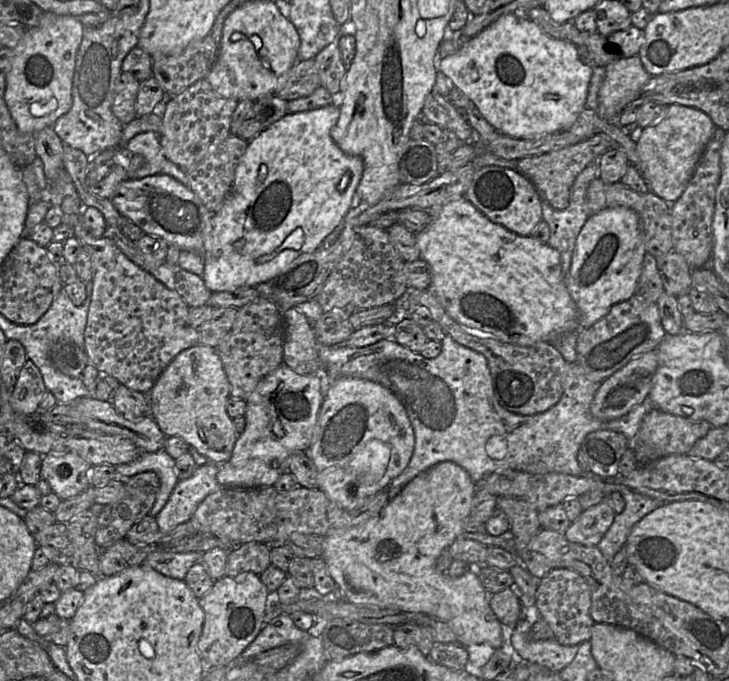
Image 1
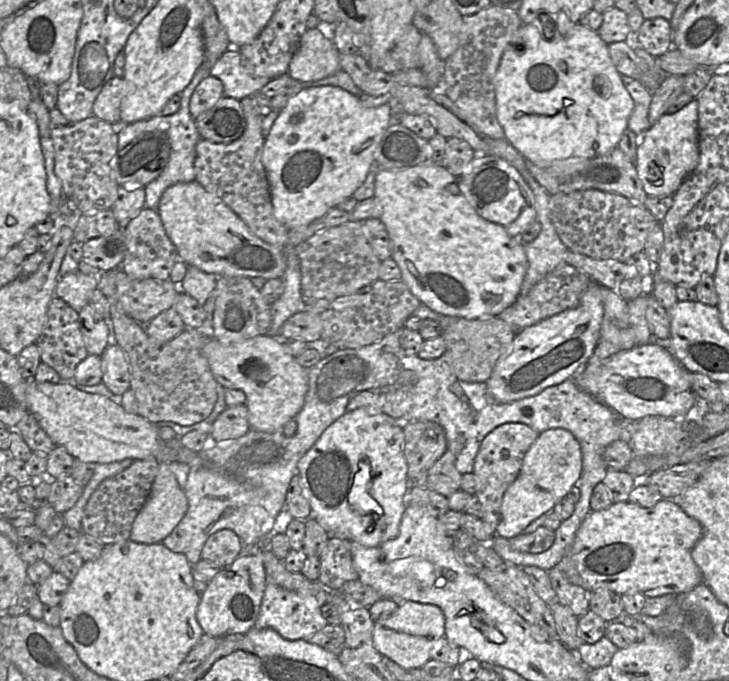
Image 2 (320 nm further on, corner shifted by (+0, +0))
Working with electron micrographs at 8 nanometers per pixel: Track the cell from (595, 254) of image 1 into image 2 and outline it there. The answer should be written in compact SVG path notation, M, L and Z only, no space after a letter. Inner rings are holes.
M591 279L581 295L578 305L548 317L536 324L516 332L509 349L498 359L492 374L486 381L489 394L499 403L508 403L534 396L544 389L574 378L592 355L600 338L600 328L604 315L601 285Z

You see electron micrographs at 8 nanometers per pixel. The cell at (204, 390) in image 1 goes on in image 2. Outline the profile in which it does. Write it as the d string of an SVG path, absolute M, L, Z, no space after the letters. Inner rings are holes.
M365 407L347 412L334 421L297 463L297 475L305 491L313 518L330 538L377 547L399 532L410 482L404 455L404 421L385 413L370 413Z

